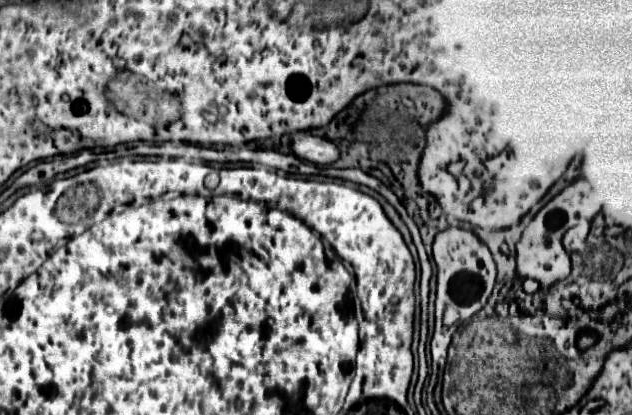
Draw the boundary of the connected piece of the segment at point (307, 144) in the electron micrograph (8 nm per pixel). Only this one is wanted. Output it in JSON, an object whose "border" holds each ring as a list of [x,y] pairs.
{"border":[[[299,132],[293,140],[293,152],[313,164],[331,164],[335,160],[339,160],[341,150],[325,138],[313,136],[309,132]]]}

